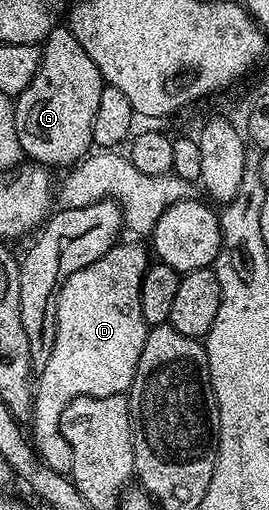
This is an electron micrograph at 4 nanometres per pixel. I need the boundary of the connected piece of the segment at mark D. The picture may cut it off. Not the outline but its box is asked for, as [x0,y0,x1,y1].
[30,242,150,473]

